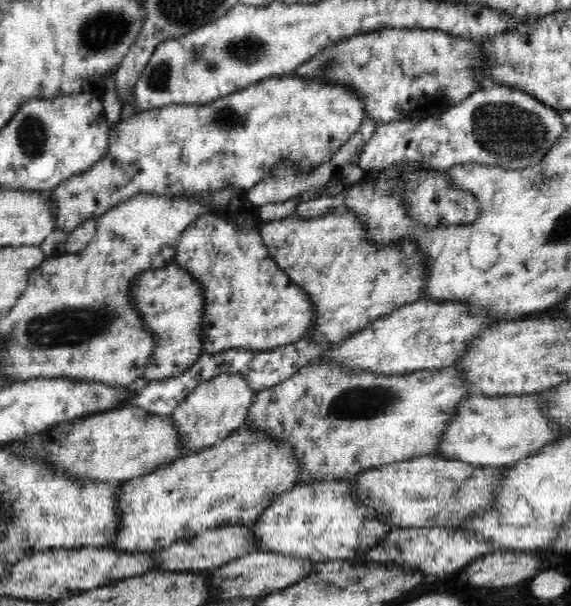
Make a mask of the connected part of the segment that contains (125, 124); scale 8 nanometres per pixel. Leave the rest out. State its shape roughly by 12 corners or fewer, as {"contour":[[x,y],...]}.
{"contour":[[274,76],[139,111],[48,196],[69,232],[135,193],[246,191],[327,163],[350,85]]}

